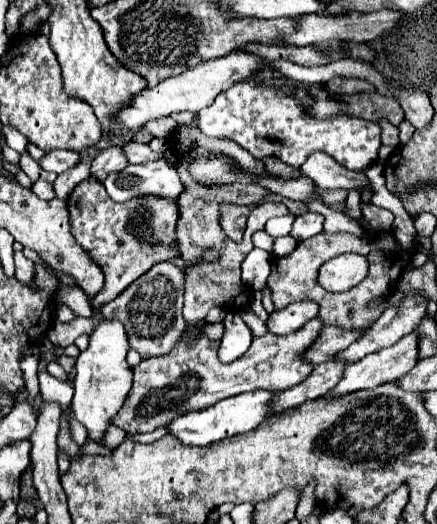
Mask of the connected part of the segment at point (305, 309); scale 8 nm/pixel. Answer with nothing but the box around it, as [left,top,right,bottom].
[267,302,317,335]

